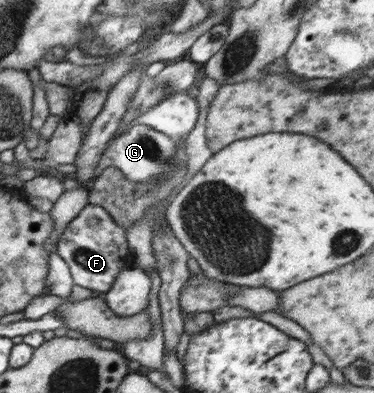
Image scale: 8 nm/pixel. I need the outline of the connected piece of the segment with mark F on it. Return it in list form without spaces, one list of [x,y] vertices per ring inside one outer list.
[[[85,204],[85,208],[68,224],[57,241],[56,255],[67,265],[75,285],[93,293],[105,293],[119,271],[132,266],[128,254],[125,229],[117,226],[98,206]]]

